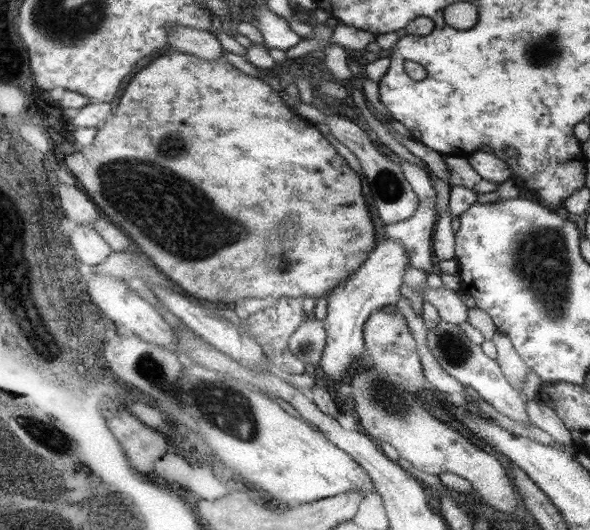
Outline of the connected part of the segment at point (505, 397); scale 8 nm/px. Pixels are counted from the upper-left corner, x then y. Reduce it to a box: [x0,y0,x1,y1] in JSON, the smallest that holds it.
[426,320,530,424]

